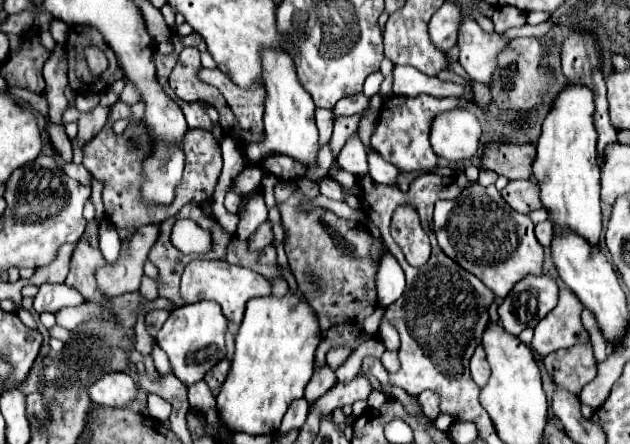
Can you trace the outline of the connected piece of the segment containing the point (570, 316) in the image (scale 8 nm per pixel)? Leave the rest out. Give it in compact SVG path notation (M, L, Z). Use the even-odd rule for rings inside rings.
M560 289L558 305L534 327L532 347L540 355L566 349L570 345L588 343L588 333L580 323L580 313L584 311L582 301L570 289Z

